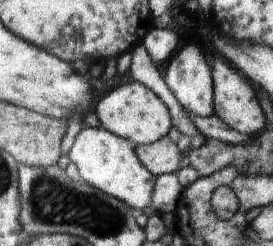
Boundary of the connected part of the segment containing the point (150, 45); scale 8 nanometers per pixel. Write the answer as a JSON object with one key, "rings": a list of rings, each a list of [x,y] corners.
{"rings":[[[153,27],[145,35],[143,45],[156,64],[165,63],[176,55],[179,32],[177,29]]]}

